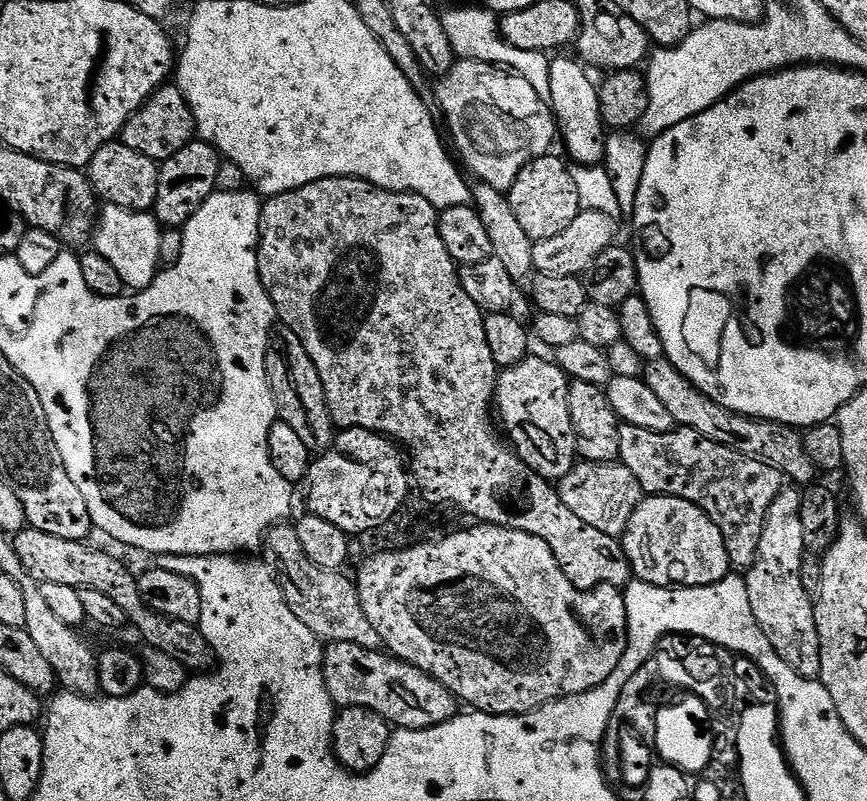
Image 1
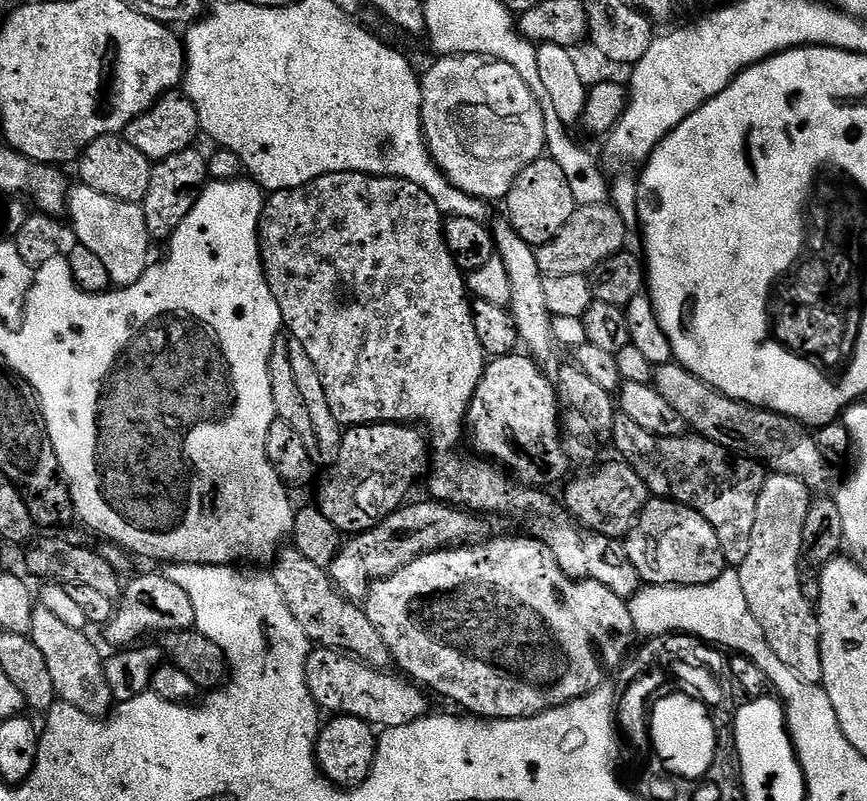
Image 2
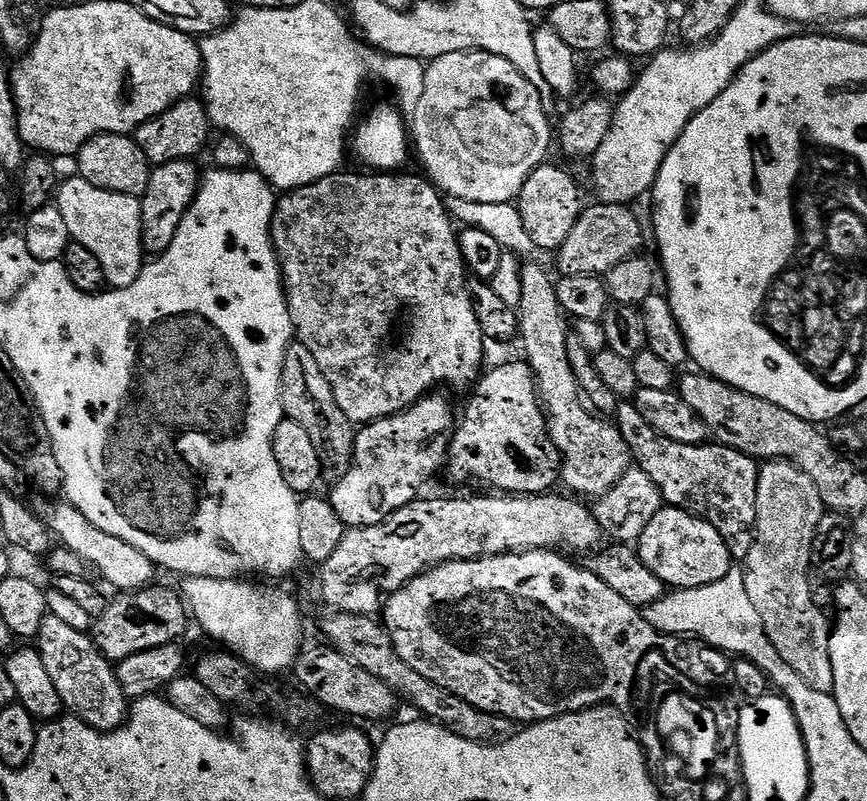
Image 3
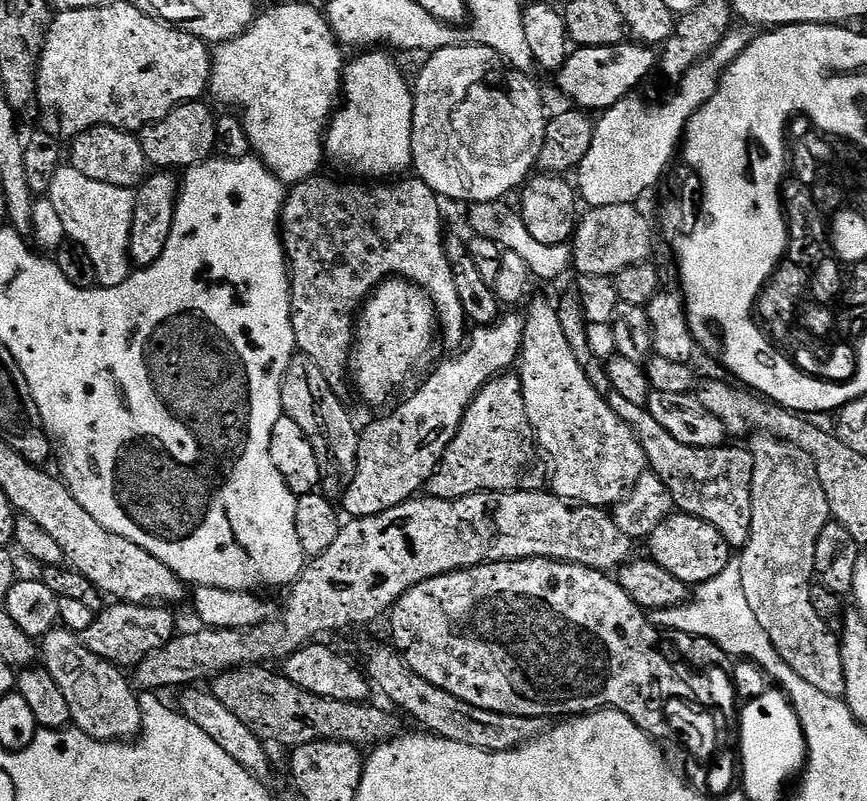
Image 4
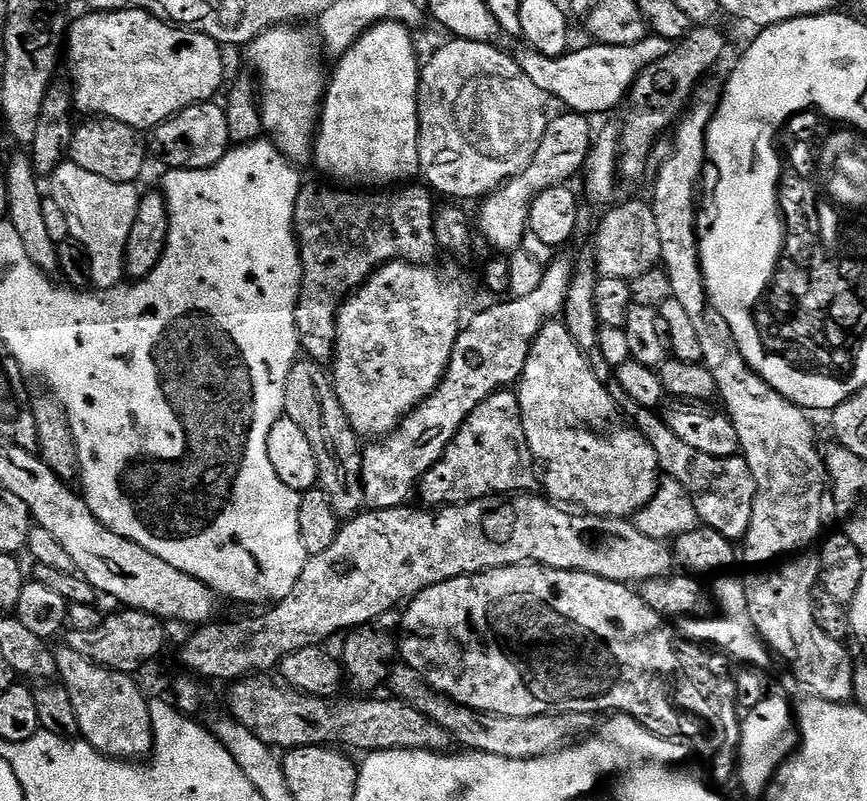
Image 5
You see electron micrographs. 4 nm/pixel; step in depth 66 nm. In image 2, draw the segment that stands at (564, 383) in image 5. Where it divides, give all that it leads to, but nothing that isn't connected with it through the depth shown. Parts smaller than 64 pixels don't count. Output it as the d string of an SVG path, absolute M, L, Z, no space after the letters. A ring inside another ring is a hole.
M501 222L494 228L495 255L506 262L506 274L510 274L510 311L518 326L520 344L530 353L533 360L544 362L554 349L552 339L552 311L546 306L546 293L543 290L545 276L538 270L536 248L527 244L512 229L511 224Z

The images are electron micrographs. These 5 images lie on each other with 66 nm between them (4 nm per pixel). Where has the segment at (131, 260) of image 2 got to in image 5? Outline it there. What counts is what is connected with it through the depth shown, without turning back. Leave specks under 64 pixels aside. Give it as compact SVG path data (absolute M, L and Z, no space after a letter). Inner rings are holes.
M71 162L58 165L50 183L50 196L62 208L69 223L69 237L77 240L88 255L91 287L96 290L121 287L125 279L126 238L130 238L130 226L134 226L138 214L141 189L135 183L107 181Z

